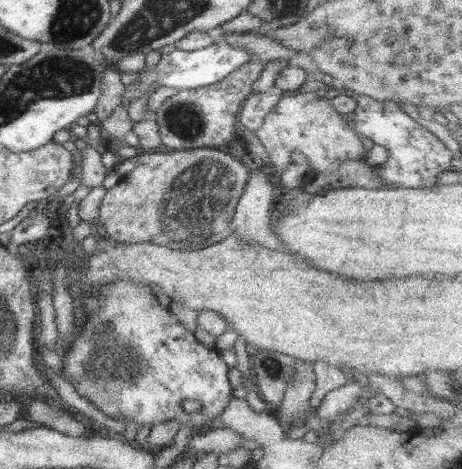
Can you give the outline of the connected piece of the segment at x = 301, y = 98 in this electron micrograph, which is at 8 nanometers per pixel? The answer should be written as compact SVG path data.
M315 90L311 92L295 92L284 93L284 96L270 109L266 114L262 126L256 130L255 135L266 149L268 156L272 162L272 169L279 175L283 173L292 162L292 153L298 150L300 153L306 155L306 159L314 170L320 173L334 174L338 169L340 159L344 157L350 159L360 159L366 154L366 144L358 137L355 129L348 125L346 121L340 117L338 112L334 112L334 108L330 106L330 100L319 96Z

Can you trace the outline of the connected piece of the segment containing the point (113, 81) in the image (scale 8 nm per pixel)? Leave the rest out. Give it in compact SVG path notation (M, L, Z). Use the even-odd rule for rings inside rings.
M108 65L104 69L104 75L102 75L102 93L98 97L98 103L96 103L94 110L94 114L96 114L96 118L99 121L108 117L121 104L122 96L126 92L126 86L120 79L121 73L121 71L113 70Z

